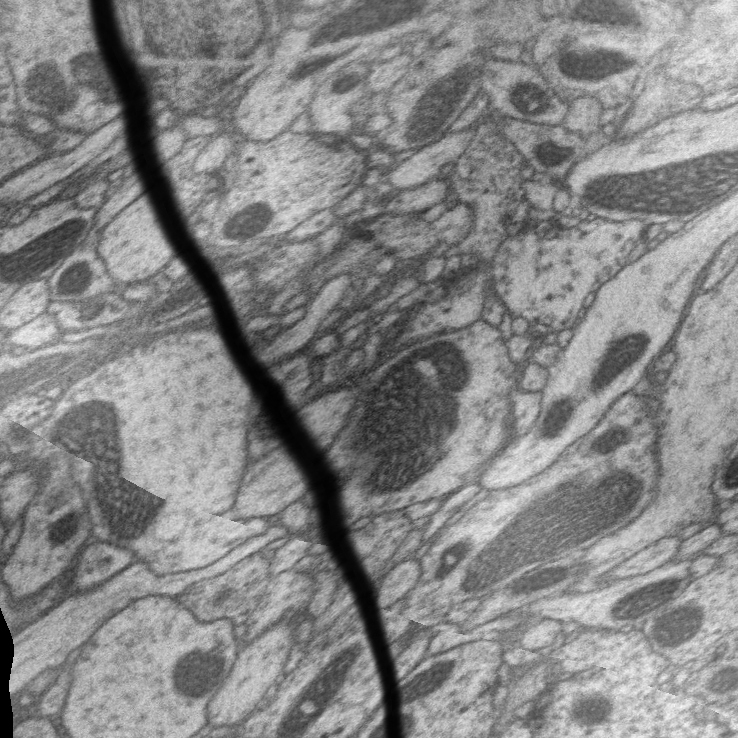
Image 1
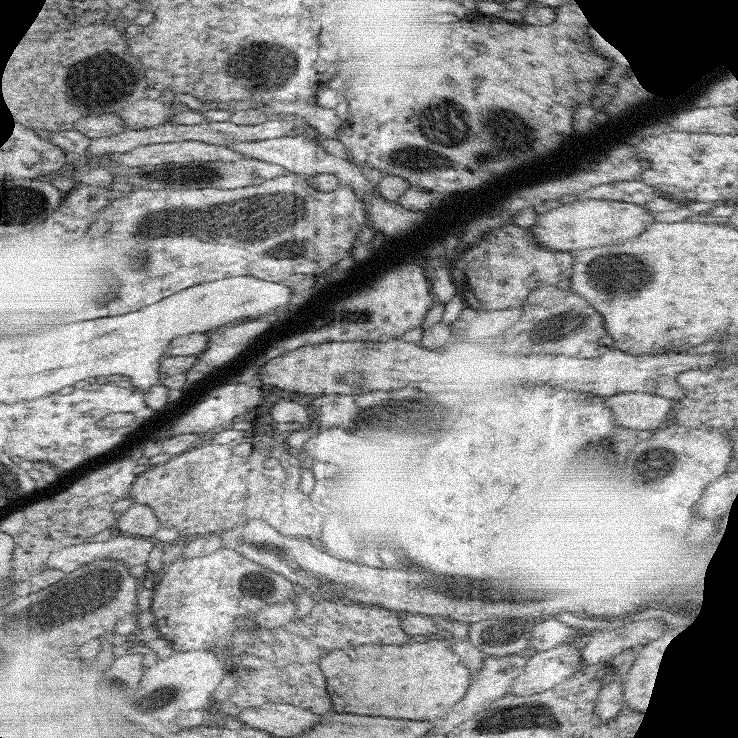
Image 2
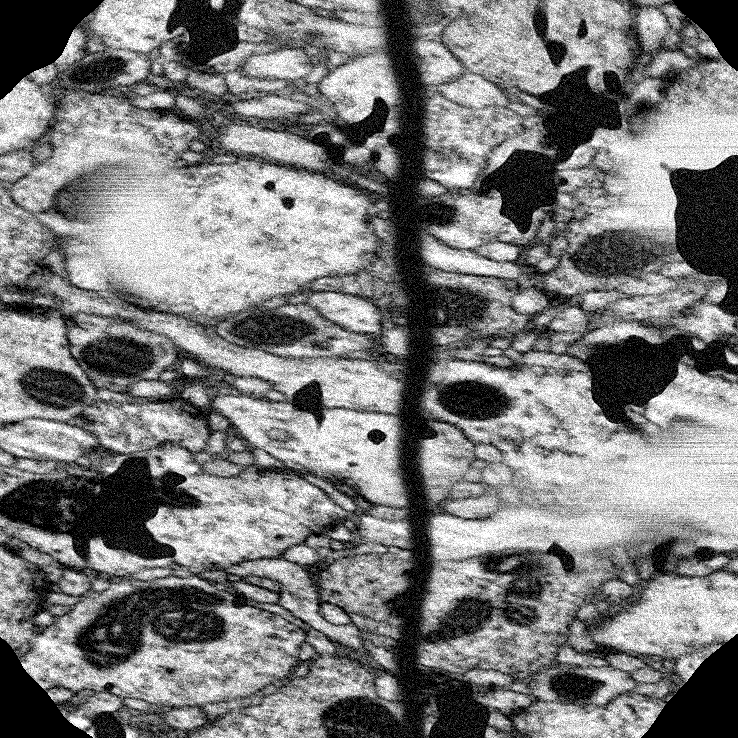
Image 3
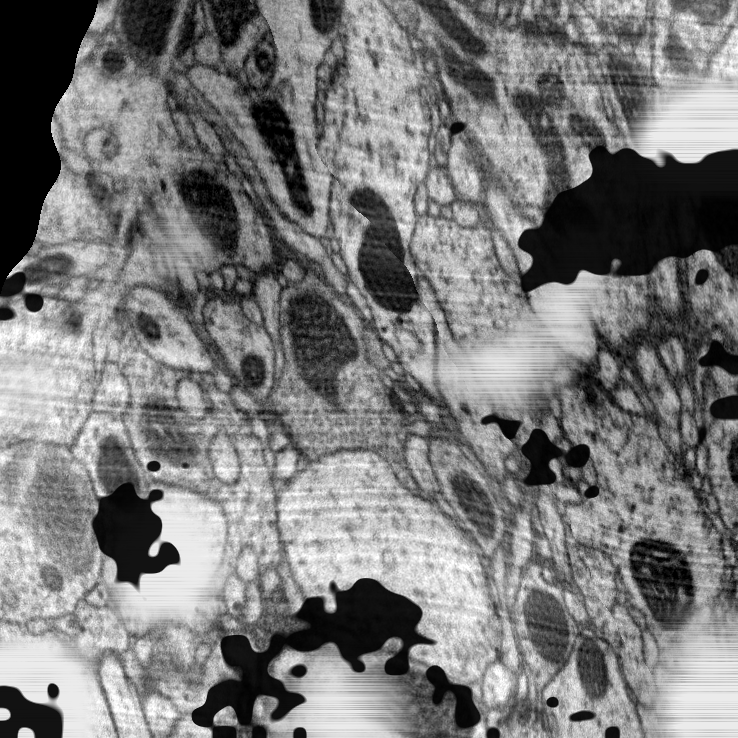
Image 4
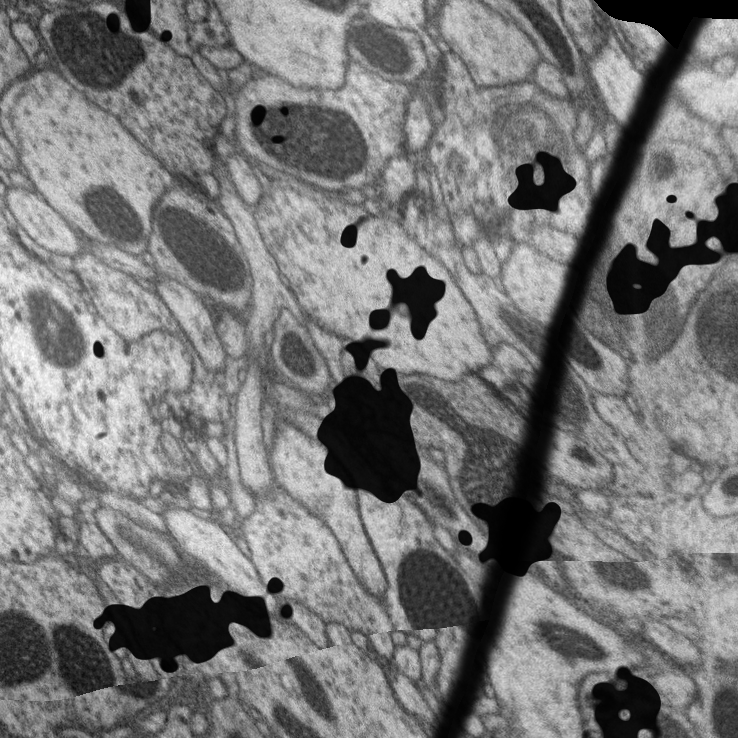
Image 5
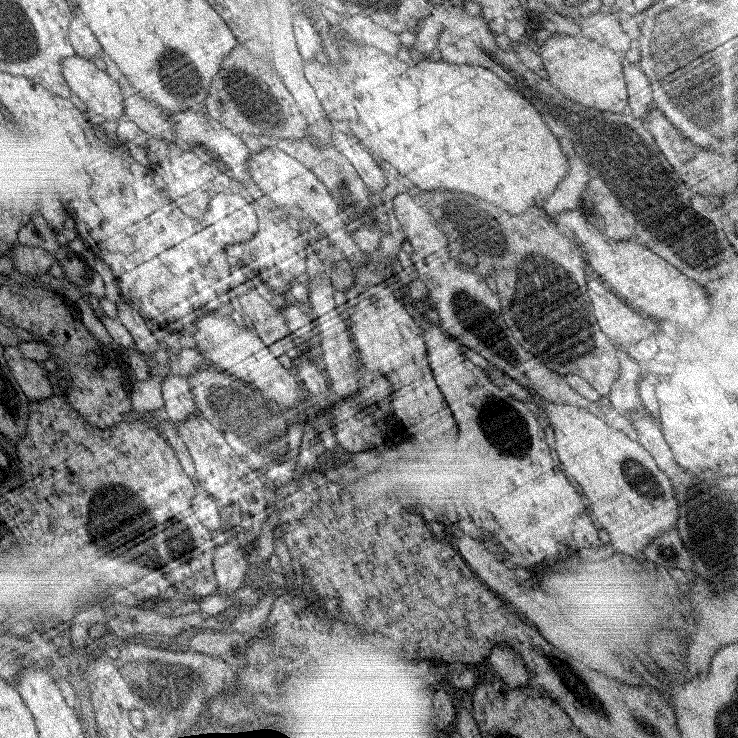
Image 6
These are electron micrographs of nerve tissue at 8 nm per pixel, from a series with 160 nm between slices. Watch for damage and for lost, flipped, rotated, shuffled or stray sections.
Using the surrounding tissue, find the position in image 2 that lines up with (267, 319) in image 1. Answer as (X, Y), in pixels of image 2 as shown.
(314, 476)

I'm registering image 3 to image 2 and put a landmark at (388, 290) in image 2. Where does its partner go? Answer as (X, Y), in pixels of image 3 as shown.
(270, 439)

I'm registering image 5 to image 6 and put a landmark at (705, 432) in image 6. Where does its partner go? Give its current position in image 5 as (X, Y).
(639, 589)

